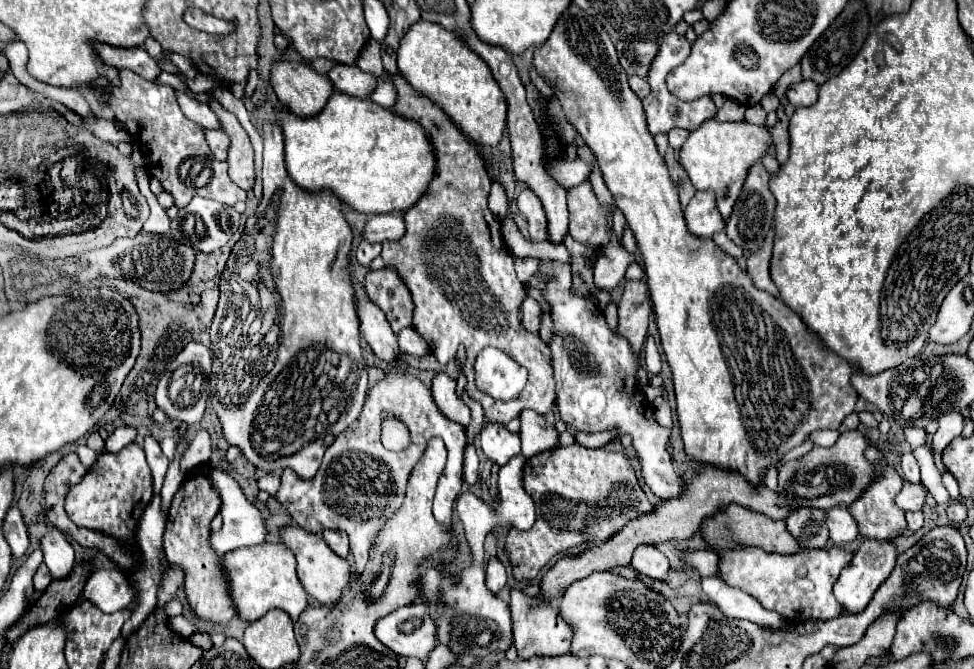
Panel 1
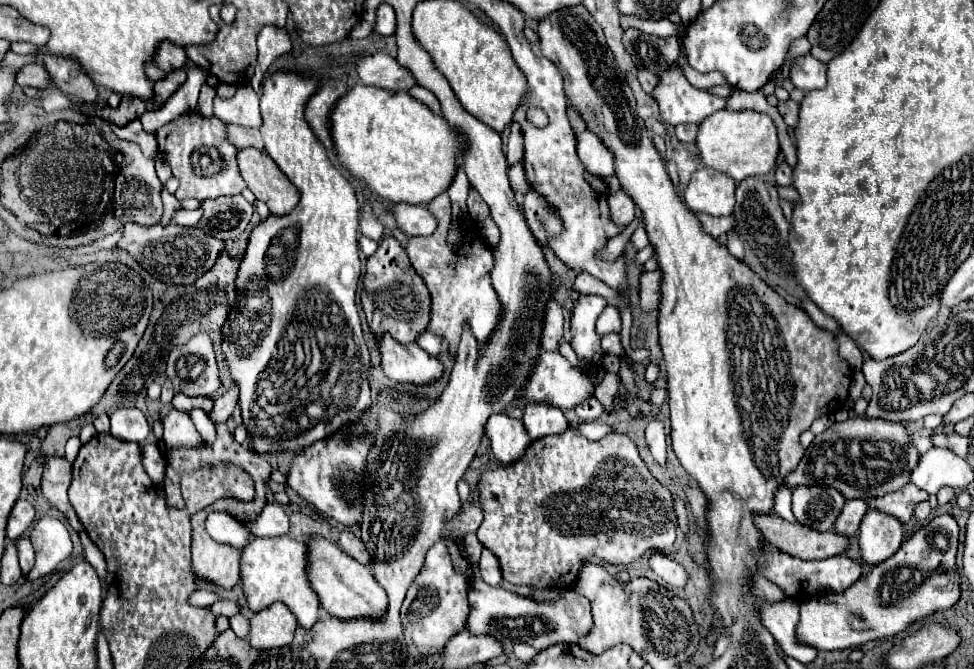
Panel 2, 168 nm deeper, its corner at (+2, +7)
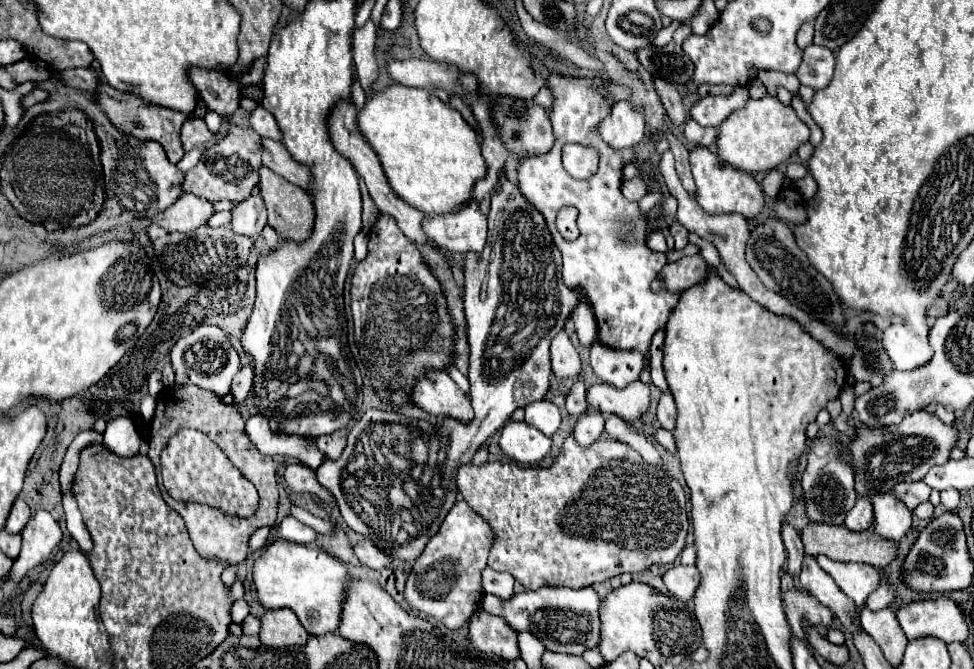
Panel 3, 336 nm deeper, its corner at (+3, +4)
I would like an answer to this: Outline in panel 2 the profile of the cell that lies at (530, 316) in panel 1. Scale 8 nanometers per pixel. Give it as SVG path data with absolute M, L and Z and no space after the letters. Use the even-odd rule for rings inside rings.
M550 300L548 308L544 312L544 332L542 332L544 350L558 350L558 340L564 336L562 324L564 324L562 308L554 300Z

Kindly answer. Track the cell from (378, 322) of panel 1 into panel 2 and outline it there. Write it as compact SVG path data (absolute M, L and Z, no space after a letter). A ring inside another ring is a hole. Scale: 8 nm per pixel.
M392 336L378 338L382 370L392 382L428 384L440 378L442 364L416 344L400 344Z

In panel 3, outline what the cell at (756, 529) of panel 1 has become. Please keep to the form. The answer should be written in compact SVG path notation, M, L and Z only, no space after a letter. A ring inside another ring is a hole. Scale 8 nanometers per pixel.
M811 523L803 529L801 541L805 545L807 555L827 555L833 561L859 561L869 563L873 567L887 567L897 557L897 543L887 543L887 539L879 539L873 531L849 531L847 527L833 527L823 523Z

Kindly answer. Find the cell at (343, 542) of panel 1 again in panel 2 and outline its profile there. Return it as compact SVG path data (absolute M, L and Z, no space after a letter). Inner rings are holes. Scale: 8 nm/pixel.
M342 530L340 538L338 538L338 546L350 554L352 558L356 558L360 564L370 564L370 556L362 544L362 540L358 540L350 530Z

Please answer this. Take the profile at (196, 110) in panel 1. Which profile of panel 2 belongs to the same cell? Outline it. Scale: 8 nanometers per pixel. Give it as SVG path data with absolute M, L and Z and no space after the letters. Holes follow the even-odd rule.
M242 84L230 100L214 98L214 116L224 124L260 128L262 118L258 108L258 94L250 84Z

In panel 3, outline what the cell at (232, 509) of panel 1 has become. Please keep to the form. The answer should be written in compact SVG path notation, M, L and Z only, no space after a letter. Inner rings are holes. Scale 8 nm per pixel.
M291 515L283 519L283 523L281 523L281 527L279 527L279 533L281 533L283 539L295 541L295 543L313 545L313 543L317 541L317 533L315 533L311 527L307 527L305 523L301 523L301 521L297 521L295 517L291 517Z

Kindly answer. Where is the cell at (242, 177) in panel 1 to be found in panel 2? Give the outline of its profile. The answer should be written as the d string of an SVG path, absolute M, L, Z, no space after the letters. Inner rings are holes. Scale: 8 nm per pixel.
M244 148L236 154L240 174L256 200L268 204L272 214L286 214L298 202L298 192L290 180L276 168L274 160L256 148Z

